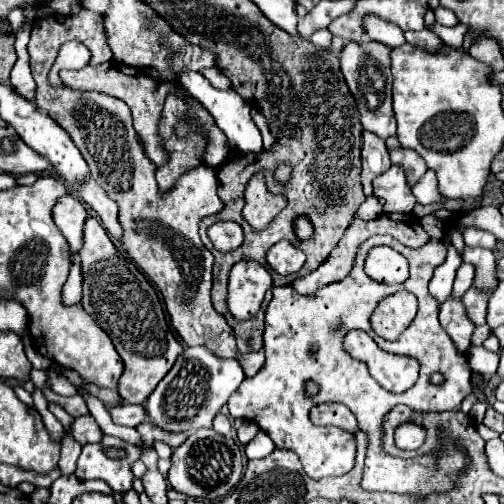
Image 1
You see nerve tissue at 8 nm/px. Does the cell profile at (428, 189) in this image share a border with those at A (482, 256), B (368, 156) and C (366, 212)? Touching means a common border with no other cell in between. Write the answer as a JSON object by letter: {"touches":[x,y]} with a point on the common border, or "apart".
{"A":"apart","B":"apart","C":"apart"}

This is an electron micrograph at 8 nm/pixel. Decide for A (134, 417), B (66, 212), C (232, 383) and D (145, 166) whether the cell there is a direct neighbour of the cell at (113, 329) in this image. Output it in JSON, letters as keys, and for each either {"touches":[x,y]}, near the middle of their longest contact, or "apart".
{"A":{"touches":[133,403]},"B":{"touches":[83,238]},"C":{"touches":[164,375]},"D":{"touches":[136,264]}}

